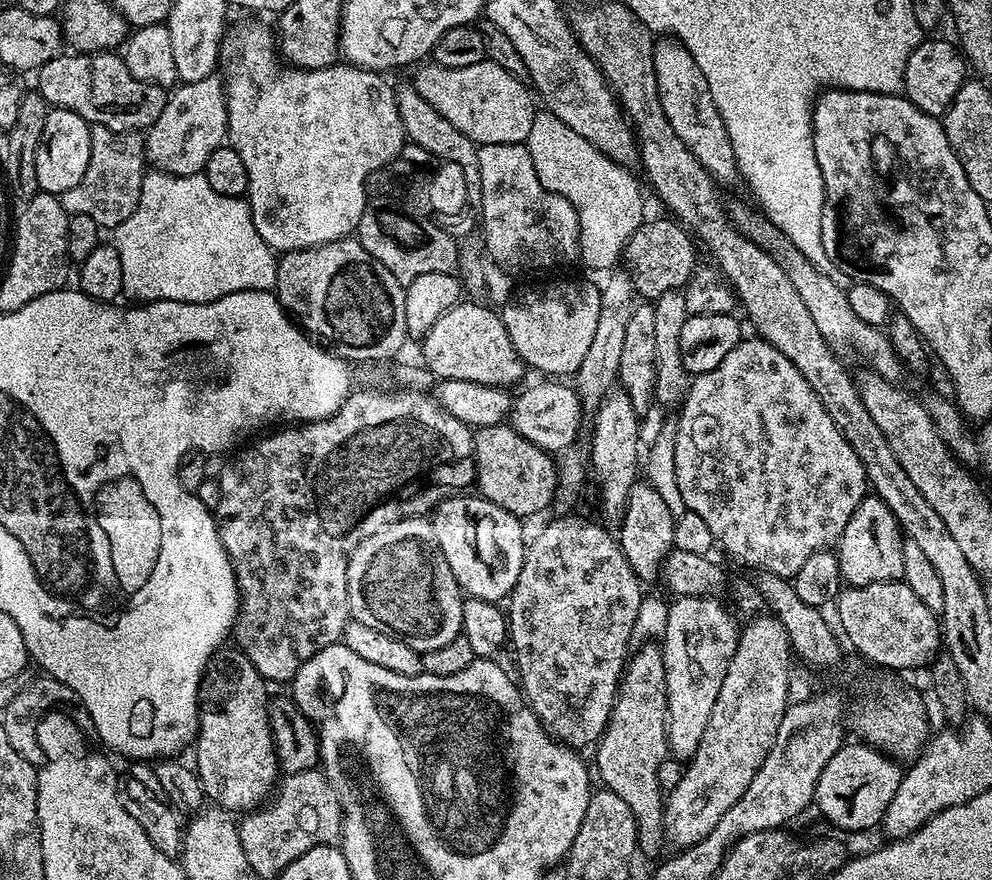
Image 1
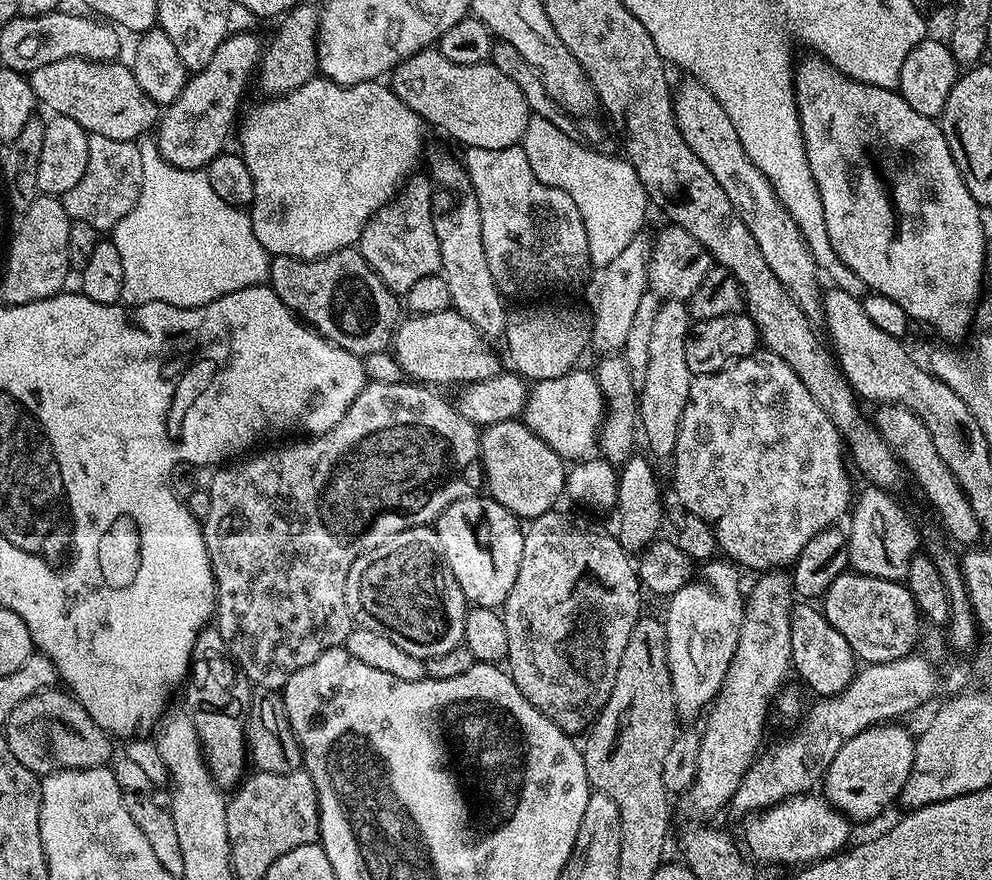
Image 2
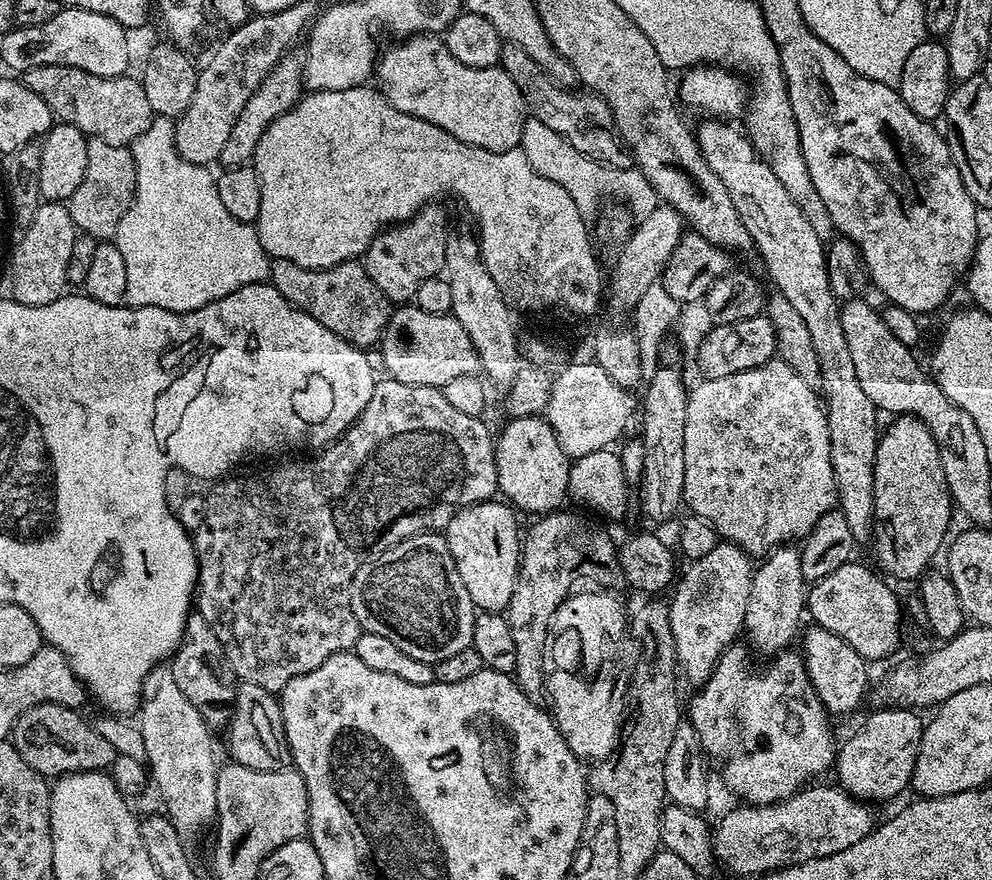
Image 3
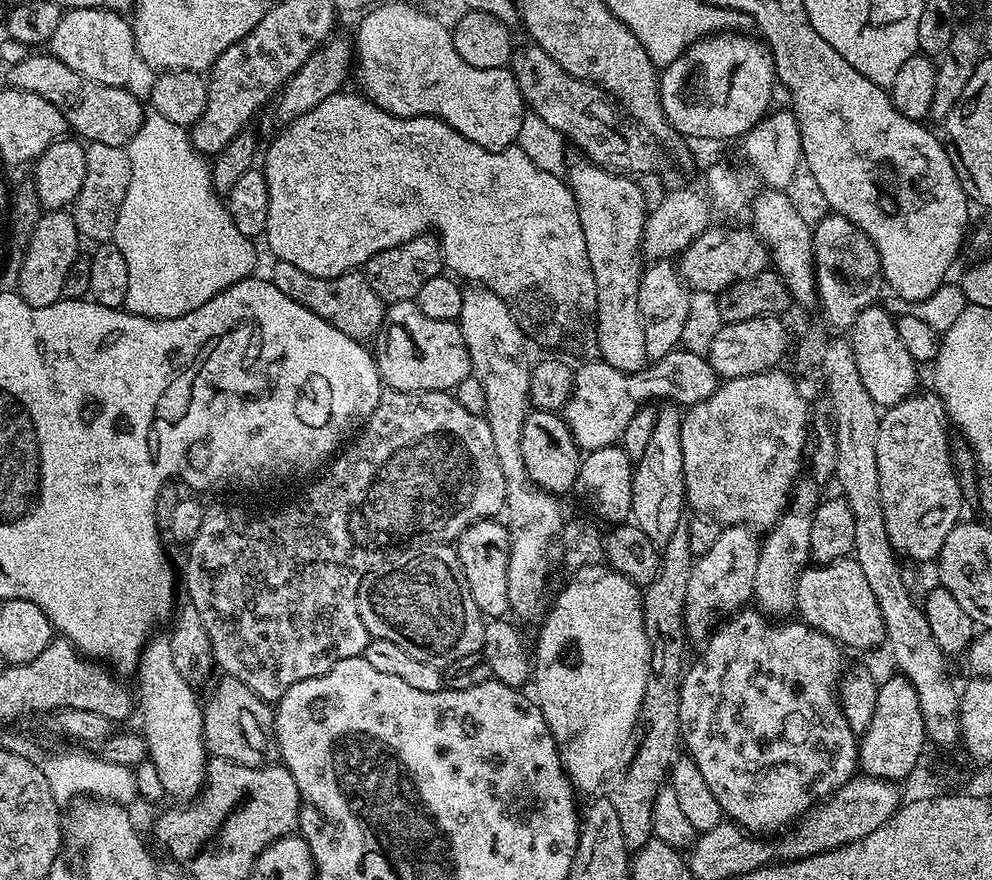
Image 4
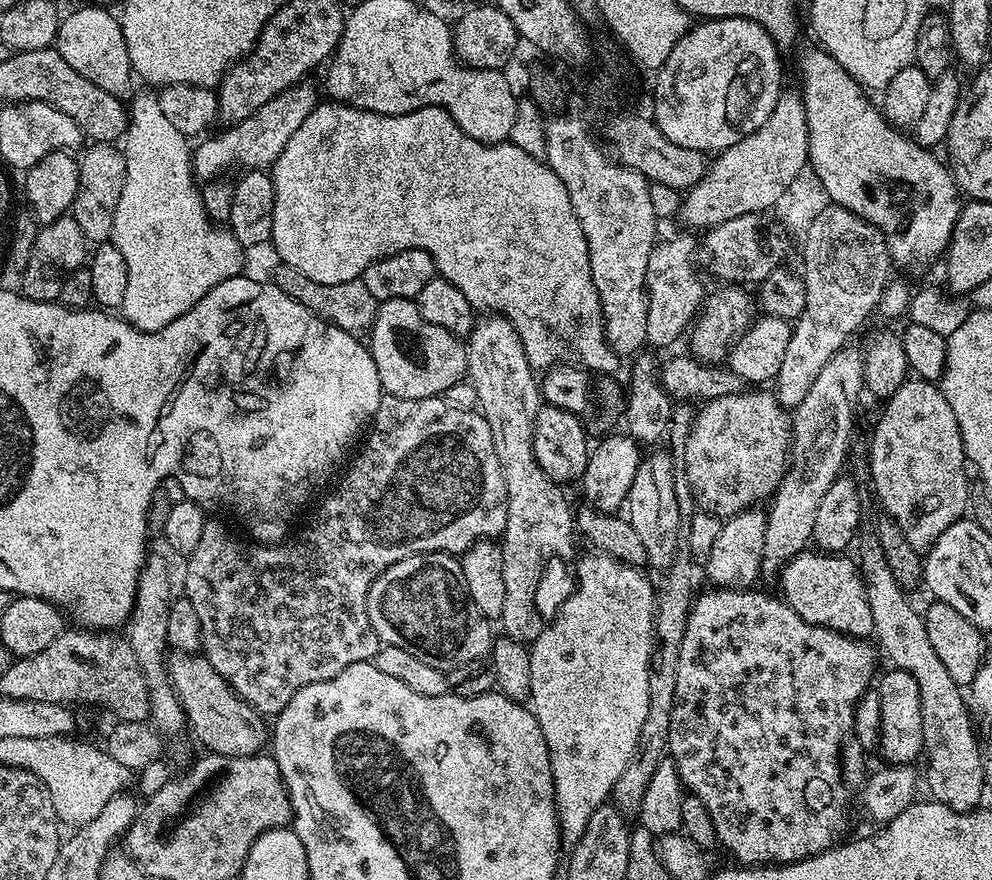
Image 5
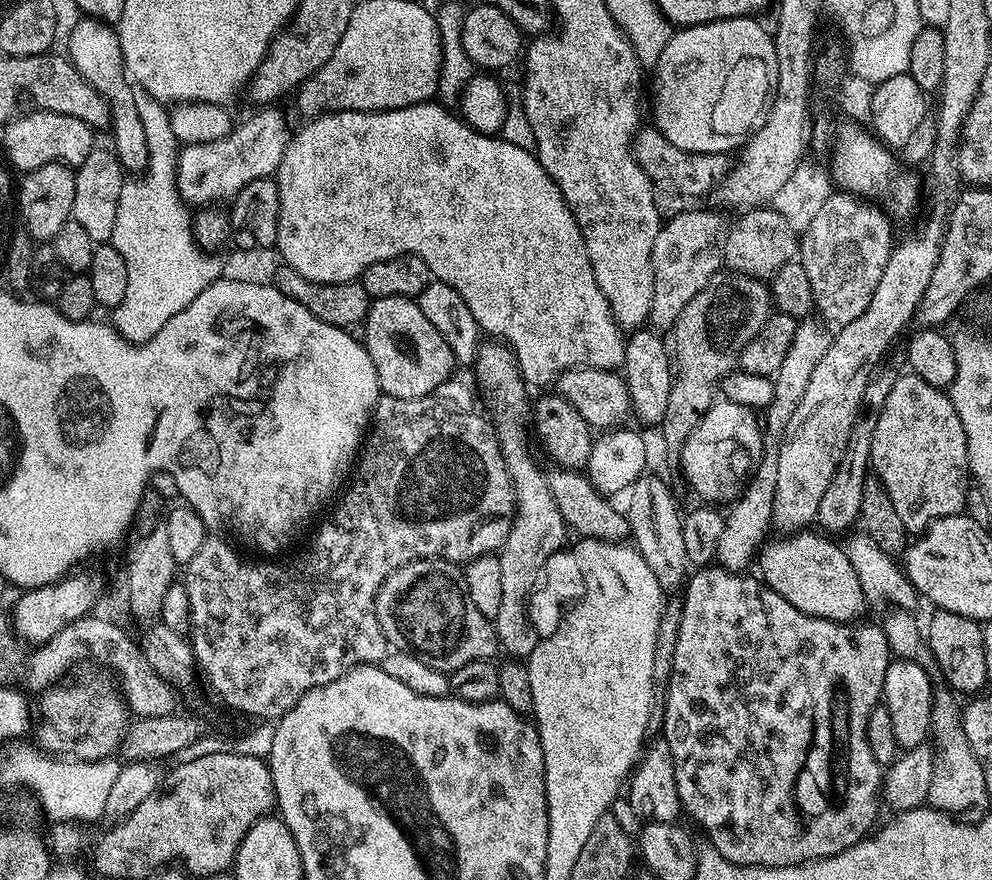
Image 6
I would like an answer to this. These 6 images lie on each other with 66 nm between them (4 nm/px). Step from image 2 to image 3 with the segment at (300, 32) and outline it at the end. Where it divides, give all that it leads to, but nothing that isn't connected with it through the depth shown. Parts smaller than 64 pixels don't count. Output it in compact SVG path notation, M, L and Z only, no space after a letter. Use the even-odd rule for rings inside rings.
M293 50L286 53L276 63L274 70L270 70L270 74L266 74L266 78L260 83L258 90L254 90L254 94L250 94L250 102L246 102L246 106L242 106L242 114L238 114L238 122L234 122L234 126L230 126L230 138L226 138L226 142L222 146L222 154L218 161L219 167L221 169L245 167L251 161L254 150L258 146L258 138L266 132L266 126L274 118L289 112L295 104L298 104L304 91L304 54L303 51Z

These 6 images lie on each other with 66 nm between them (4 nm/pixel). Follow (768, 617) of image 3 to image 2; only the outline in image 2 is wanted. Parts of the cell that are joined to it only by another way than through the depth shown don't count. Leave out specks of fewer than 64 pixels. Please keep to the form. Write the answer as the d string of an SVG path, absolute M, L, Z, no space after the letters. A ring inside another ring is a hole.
M769 570L755 578L756 585L752 589L749 587L746 592L742 630L738 634L738 650L734 650L730 670L726 670L724 685L707 713L708 721L705 722L704 733L700 736L700 753L696 756L696 781L688 792L688 804L700 816L708 816L711 812L718 811L723 804L725 807L738 790L742 778L761 751L760 743L764 740L768 711L770 713L773 711L774 701L786 684L784 675L792 668L790 654L790 618L794 607L792 577L784 570Z

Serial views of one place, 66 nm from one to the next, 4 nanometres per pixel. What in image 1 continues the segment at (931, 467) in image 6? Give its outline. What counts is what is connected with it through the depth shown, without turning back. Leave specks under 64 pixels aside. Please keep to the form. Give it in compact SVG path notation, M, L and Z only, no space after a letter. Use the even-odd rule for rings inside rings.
M874 494L865 496L862 502L858 502L858 510L854 510L850 522L846 522L846 530L842 530L835 549L841 581L853 588L903 581L902 546L905 539L890 506Z

